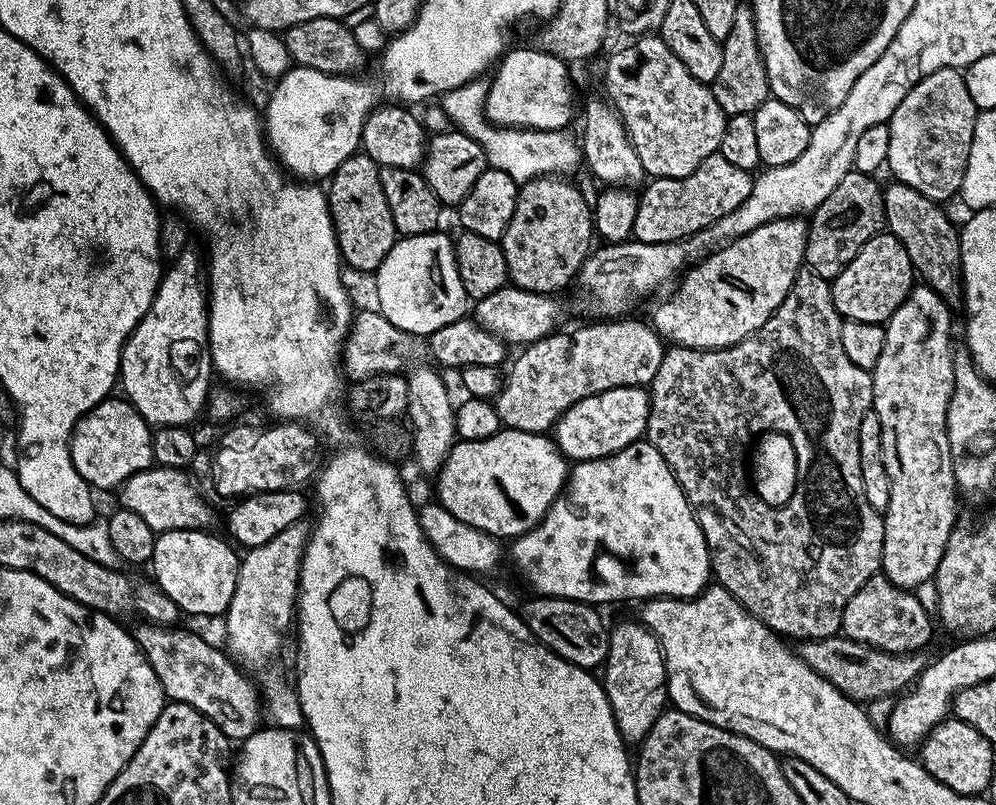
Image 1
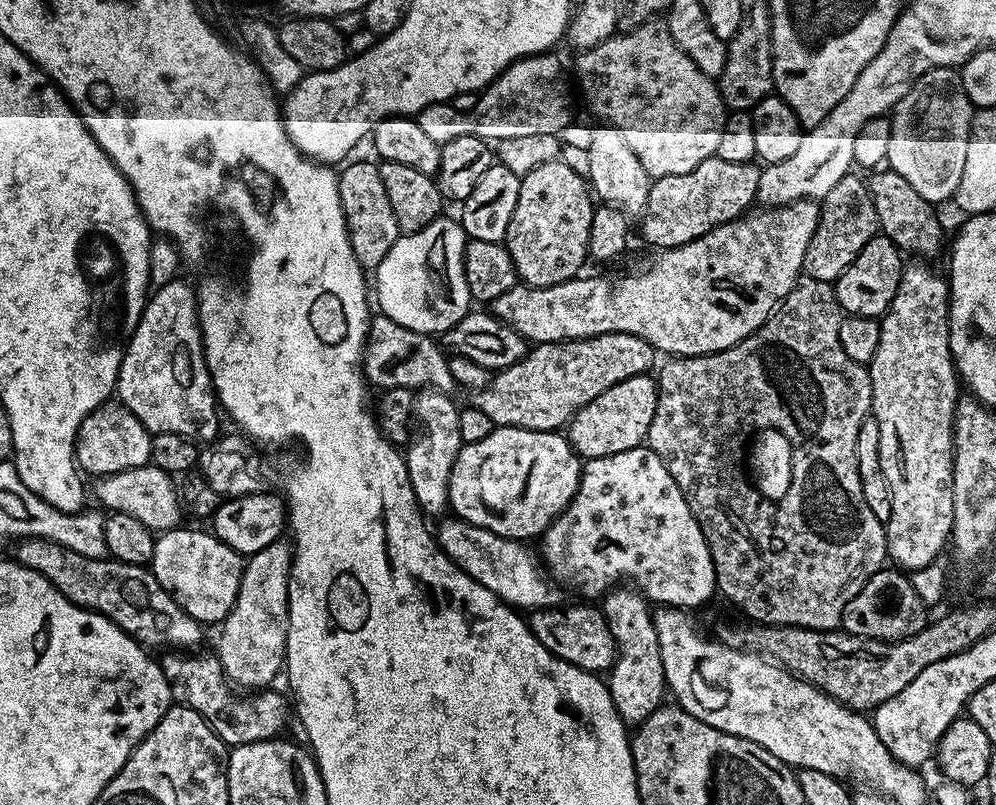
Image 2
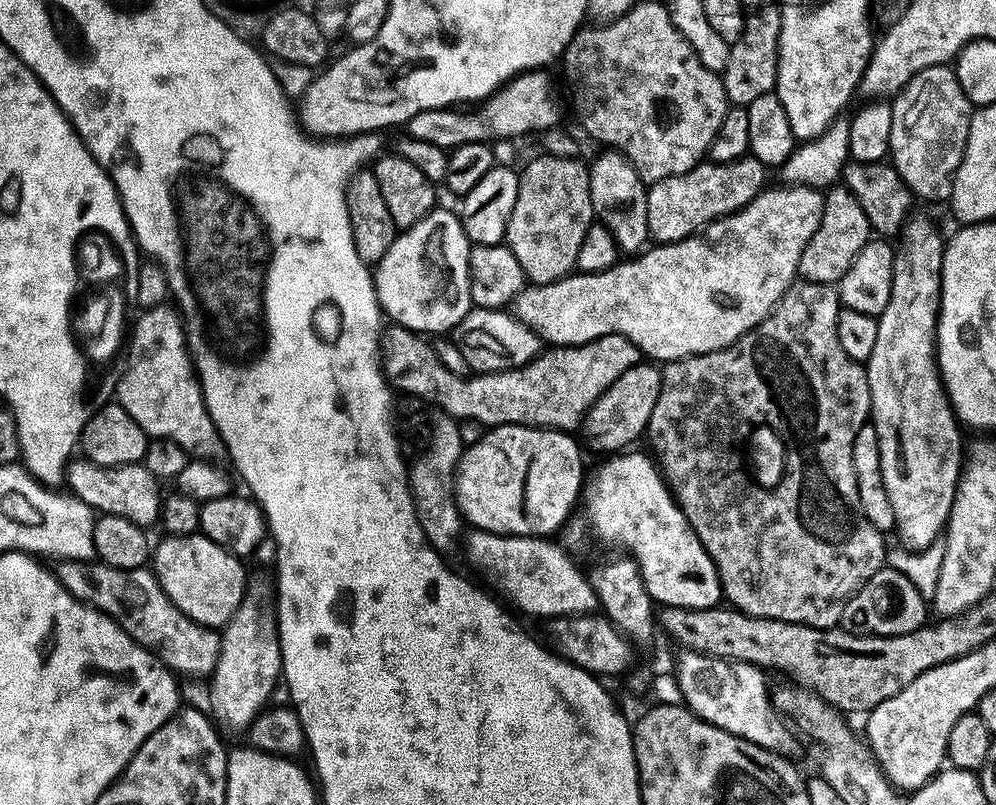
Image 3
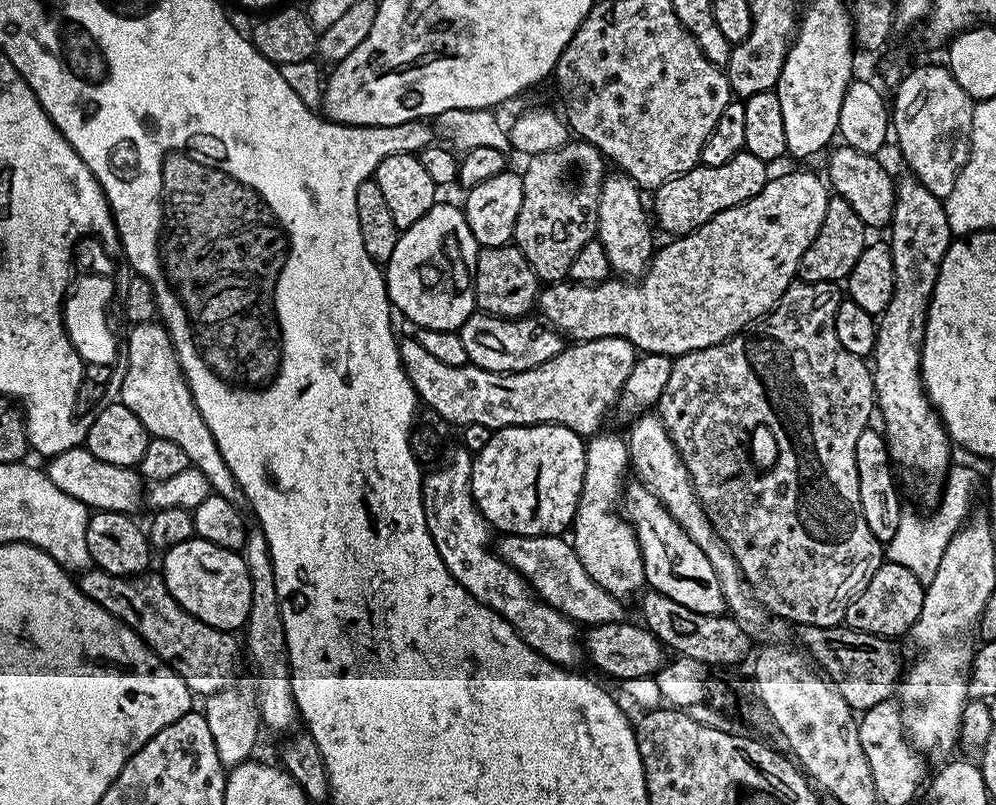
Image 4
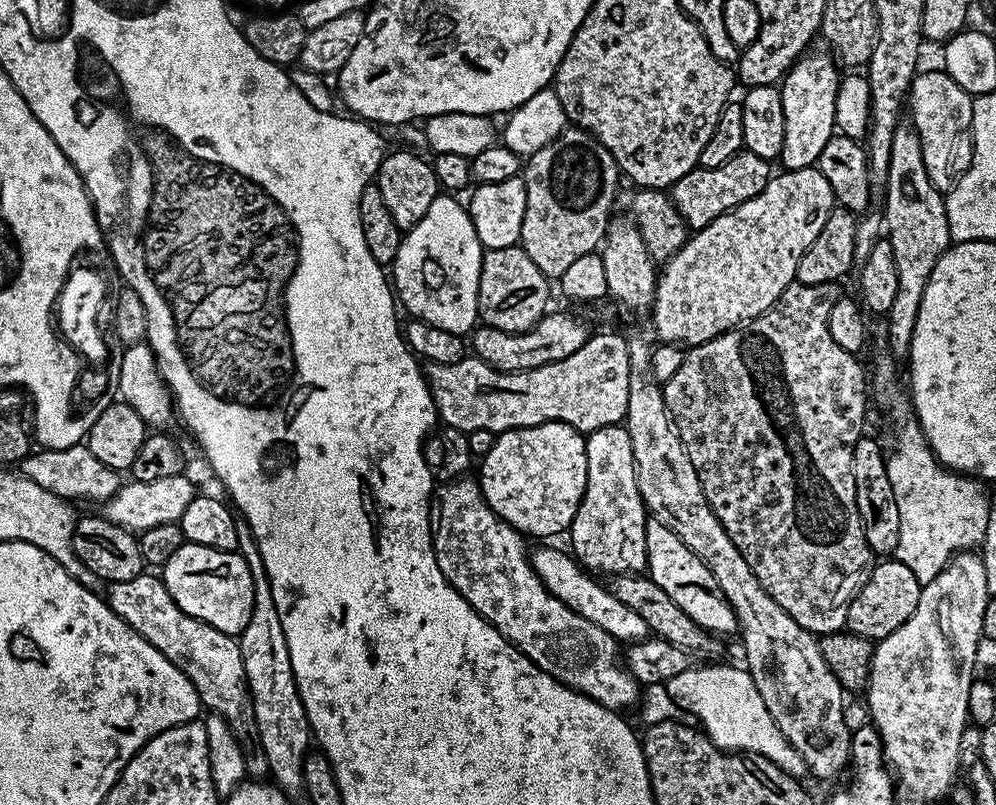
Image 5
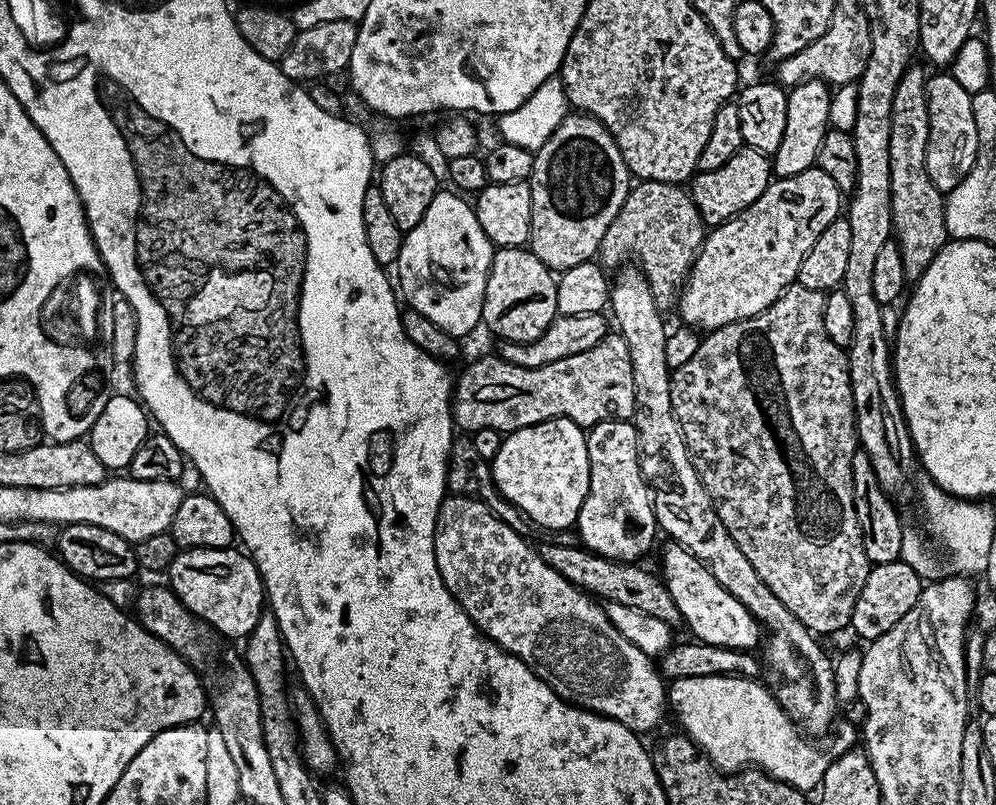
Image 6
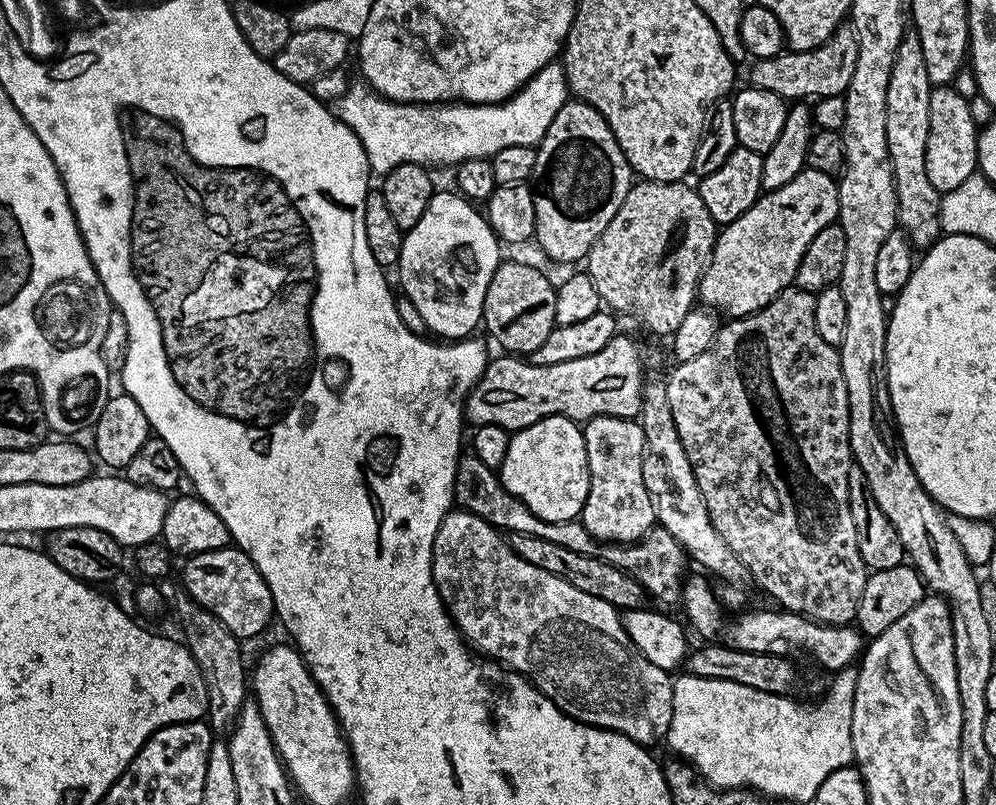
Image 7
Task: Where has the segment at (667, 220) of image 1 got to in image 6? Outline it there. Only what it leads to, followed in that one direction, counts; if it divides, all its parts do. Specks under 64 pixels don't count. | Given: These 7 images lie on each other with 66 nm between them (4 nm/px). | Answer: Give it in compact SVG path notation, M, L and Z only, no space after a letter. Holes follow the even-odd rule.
M750 147L741 148L726 166L718 166L718 170L697 171L690 180L690 191L694 206L699 210L705 225L715 226L744 212L767 190L774 179L771 159L765 153Z

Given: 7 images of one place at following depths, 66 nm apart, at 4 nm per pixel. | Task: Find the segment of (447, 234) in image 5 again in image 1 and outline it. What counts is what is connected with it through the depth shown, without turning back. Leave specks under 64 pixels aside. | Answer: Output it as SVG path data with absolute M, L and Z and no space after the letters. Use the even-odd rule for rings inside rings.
M437 230L397 239L374 273L376 300L380 303L378 311L394 322L398 330L417 338L431 337L432 333L442 330L442 326L465 315L466 297L456 265L454 240L451 235L443 236L442 232Z

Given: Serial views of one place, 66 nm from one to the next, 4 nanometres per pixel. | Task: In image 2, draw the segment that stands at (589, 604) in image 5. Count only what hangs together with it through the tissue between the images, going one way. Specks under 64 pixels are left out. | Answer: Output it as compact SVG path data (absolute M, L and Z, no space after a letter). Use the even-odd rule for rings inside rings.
M459 518L451 519L442 521L440 529L435 529L434 539L440 551L447 554L467 576L474 578L474 582L486 586L486 590L517 610L555 608L565 603L565 589L550 579L537 553L533 549L531 552L527 543L499 536Z

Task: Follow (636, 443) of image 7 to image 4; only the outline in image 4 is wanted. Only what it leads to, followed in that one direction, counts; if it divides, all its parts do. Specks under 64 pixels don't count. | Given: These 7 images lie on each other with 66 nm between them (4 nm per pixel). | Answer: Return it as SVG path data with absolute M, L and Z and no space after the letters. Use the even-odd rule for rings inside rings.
M597 434L587 441L584 453L586 454L586 470L582 478L582 494L578 498L576 516L570 525L570 543L572 549L578 554L578 562L582 562L582 570L606 590L616 600L628 602L628 599L639 597L645 591L648 579L644 569L644 559L636 532L631 524L624 519L620 511L622 508L622 497L626 487L624 475L630 472L630 461L628 459L628 441L623 435L604 436Z

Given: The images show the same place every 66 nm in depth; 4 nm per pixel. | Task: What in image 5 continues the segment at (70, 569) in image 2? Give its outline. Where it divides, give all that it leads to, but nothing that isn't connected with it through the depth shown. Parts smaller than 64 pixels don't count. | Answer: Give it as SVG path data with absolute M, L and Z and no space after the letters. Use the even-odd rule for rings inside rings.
M142 574L126 582L108 584L108 605L114 614L118 614L118 618L142 634L150 646L166 654L166 658L170 658L170 662L174 662L174 666L178 666L178 670L190 678L194 690L200 696L201 705L209 713L224 717L237 737L251 737L254 732L252 701L248 686L244 683L245 672L239 641L183 612L178 602L170 598L170 590L166 590L163 579L159 575L148 575Z

